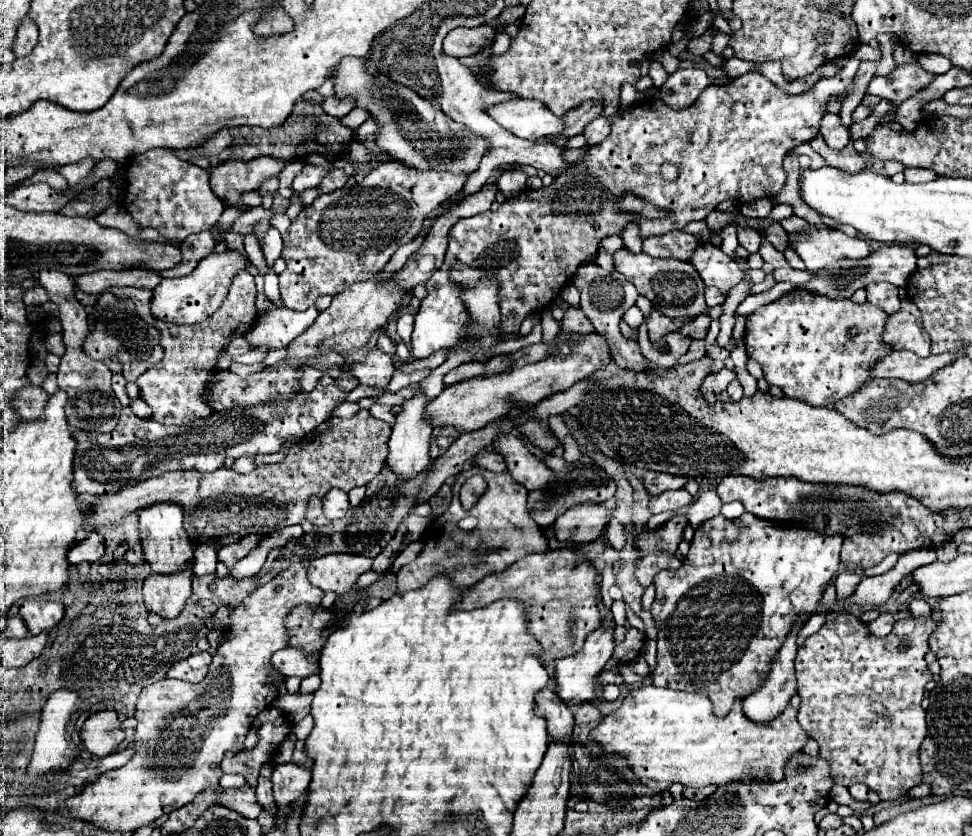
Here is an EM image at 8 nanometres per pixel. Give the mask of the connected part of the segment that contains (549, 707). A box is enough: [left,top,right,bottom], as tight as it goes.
[537,683,575,741]

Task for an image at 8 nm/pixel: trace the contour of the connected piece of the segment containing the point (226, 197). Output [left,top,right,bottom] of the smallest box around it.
[211,159,285,209]

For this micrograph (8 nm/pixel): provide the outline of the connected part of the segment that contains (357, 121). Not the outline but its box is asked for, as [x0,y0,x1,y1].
[345,107,369,129]

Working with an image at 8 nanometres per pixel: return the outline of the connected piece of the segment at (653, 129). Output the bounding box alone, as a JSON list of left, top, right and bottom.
[441,59,855,333]

